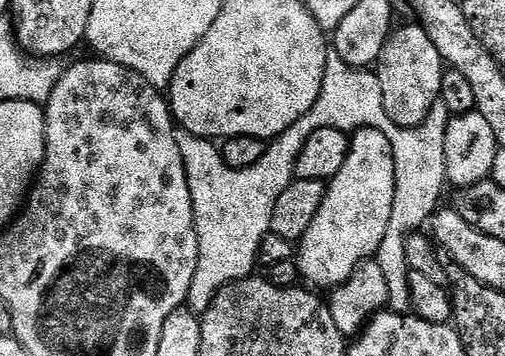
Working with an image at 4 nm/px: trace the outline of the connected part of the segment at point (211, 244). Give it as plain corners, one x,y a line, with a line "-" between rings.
327,49
327,60
323,72
323,84
319,92
319,100
311,104
311,108
291,128
287,128
278,138
272,139
266,145
261,159
255,164
242,170
234,170
225,163
222,151
216,141
200,138
183,129
177,130
177,143
179,144
179,156
183,160
183,168
187,176
187,188
191,192
191,204
193,205
193,219
195,220
195,232
199,244
199,256
195,264
195,276
191,276
191,288
187,299
188,309
200,316
207,312
207,308
213,303
215,296
225,286
232,282
238,282
241,278
250,277
254,273
253,265
258,265
258,254
261,242
271,233
271,212
275,212
275,203
279,196
287,192
287,188
295,181
296,164
307,140
319,128
333,128
344,132
354,132
363,128
375,128
387,136
394,150
395,166
395,198
394,207
391,208
391,220
387,226
387,232
383,237
375,255
375,261
383,270
384,279
387,280
387,296
389,297
388,309
395,314
408,314
409,305
409,265
407,264
407,240
410,234
420,231
421,225
428,223
439,209
437,201
441,193
447,187
447,164
445,163
445,139
441,137
441,130
447,132
449,110
441,110
441,101
438,100
431,108
428,116
429,126
400,127
392,122
390,116
384,111
383,93
376,73
369,68
348,66
335,49

